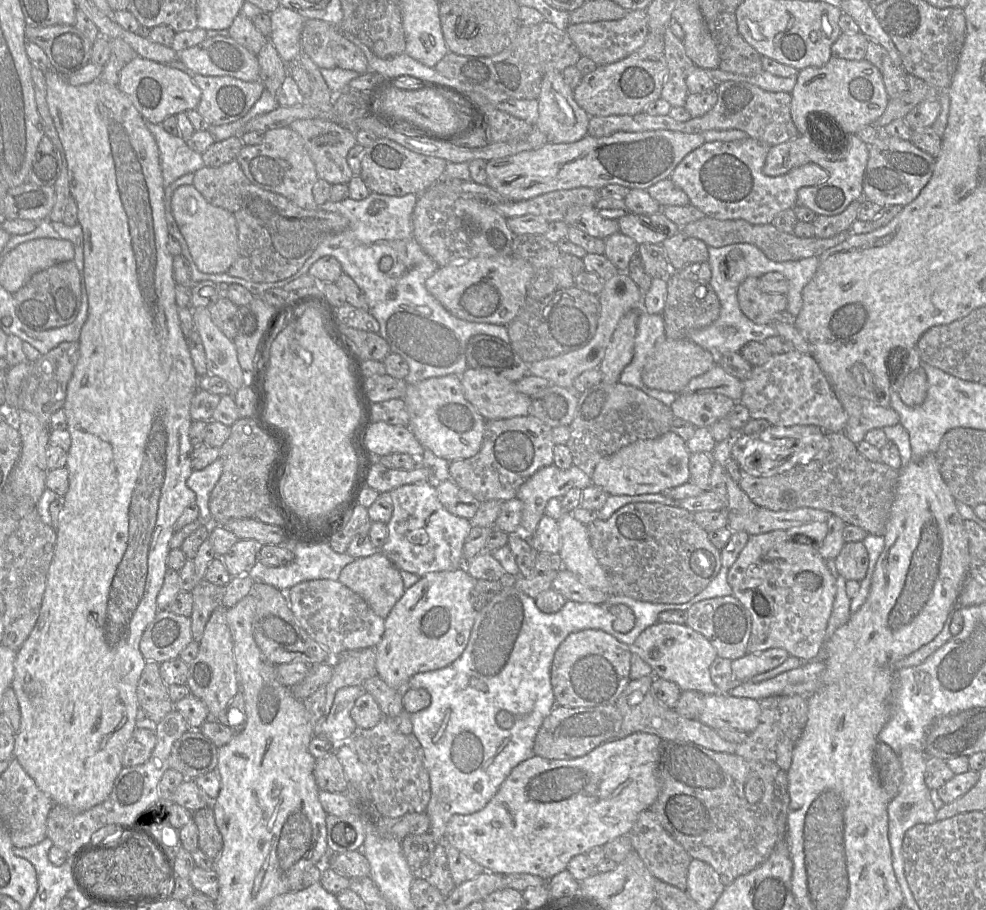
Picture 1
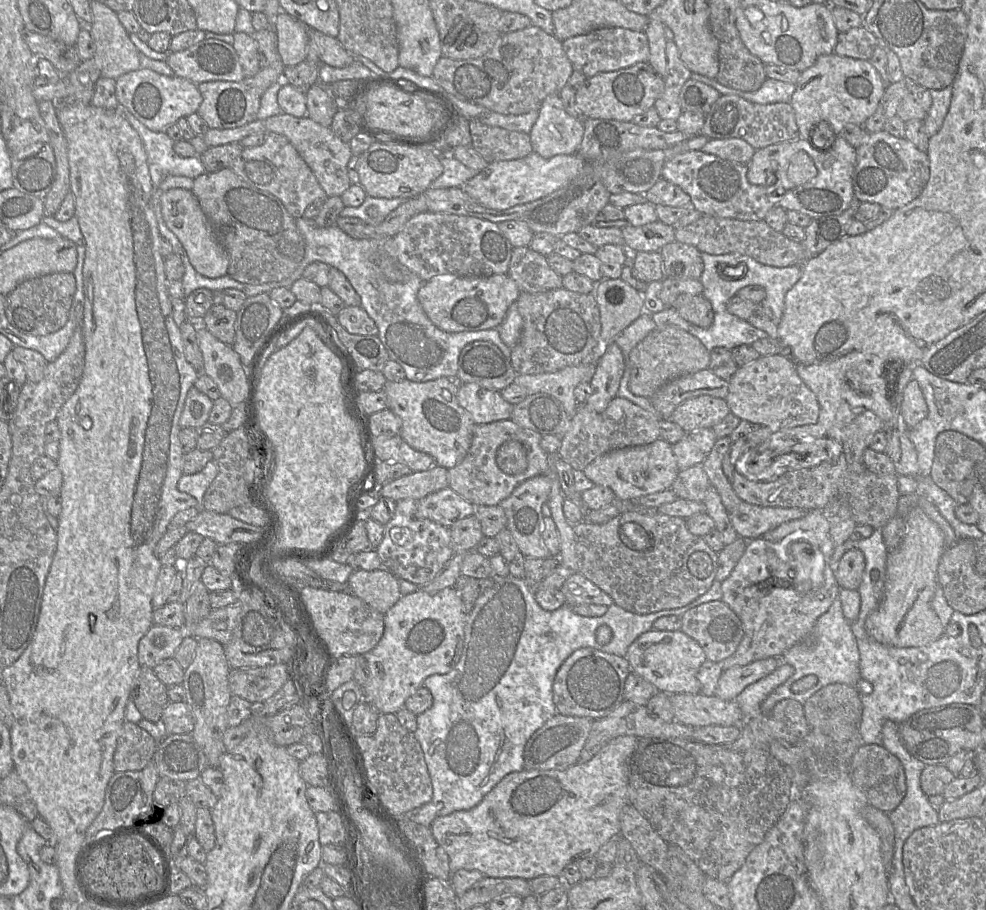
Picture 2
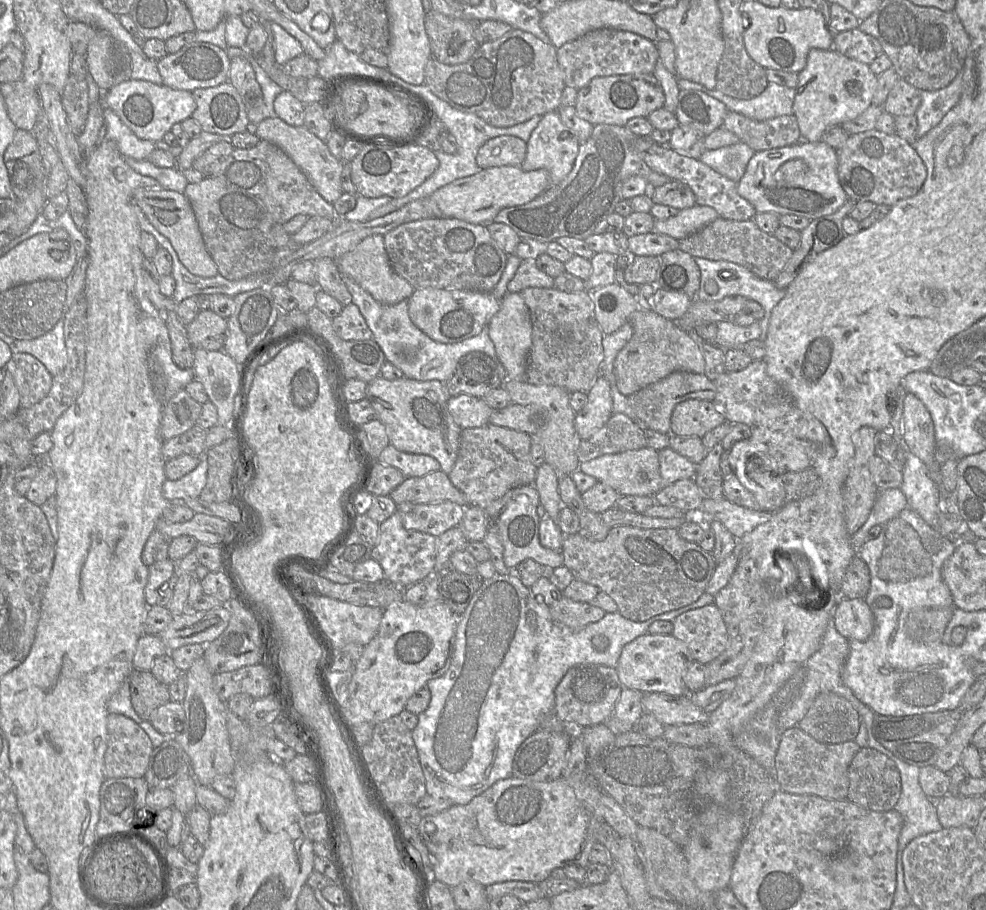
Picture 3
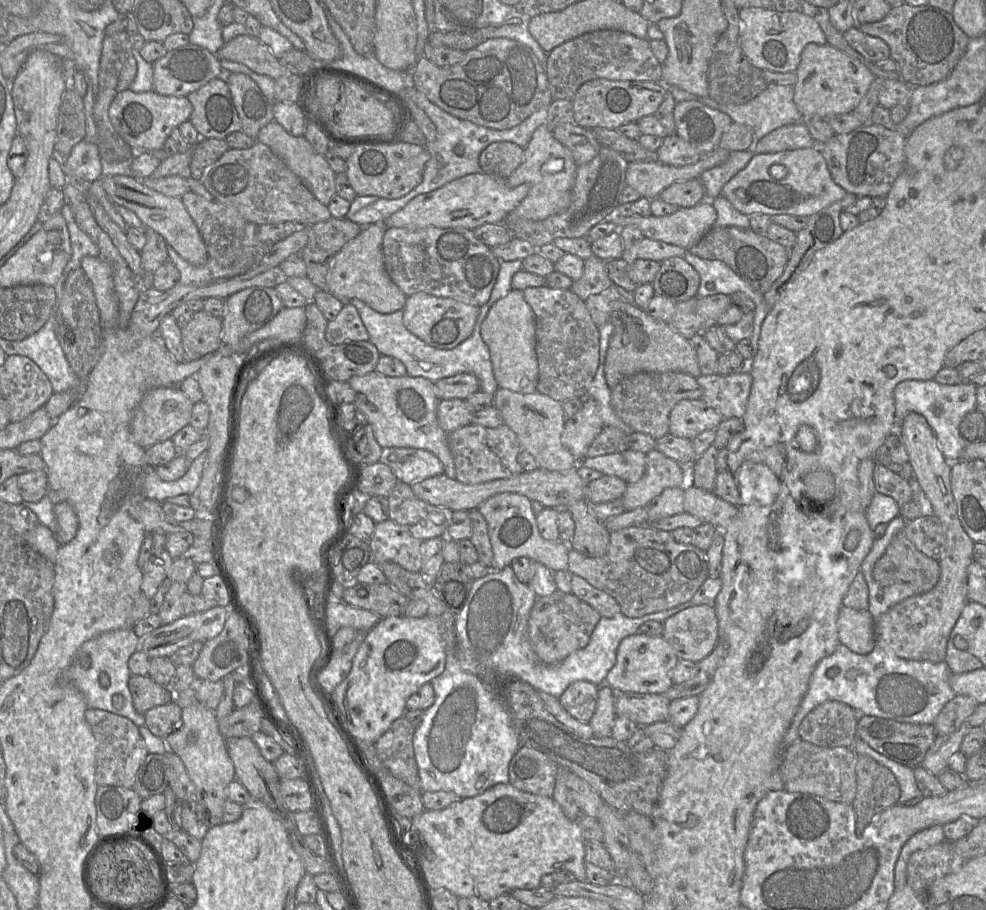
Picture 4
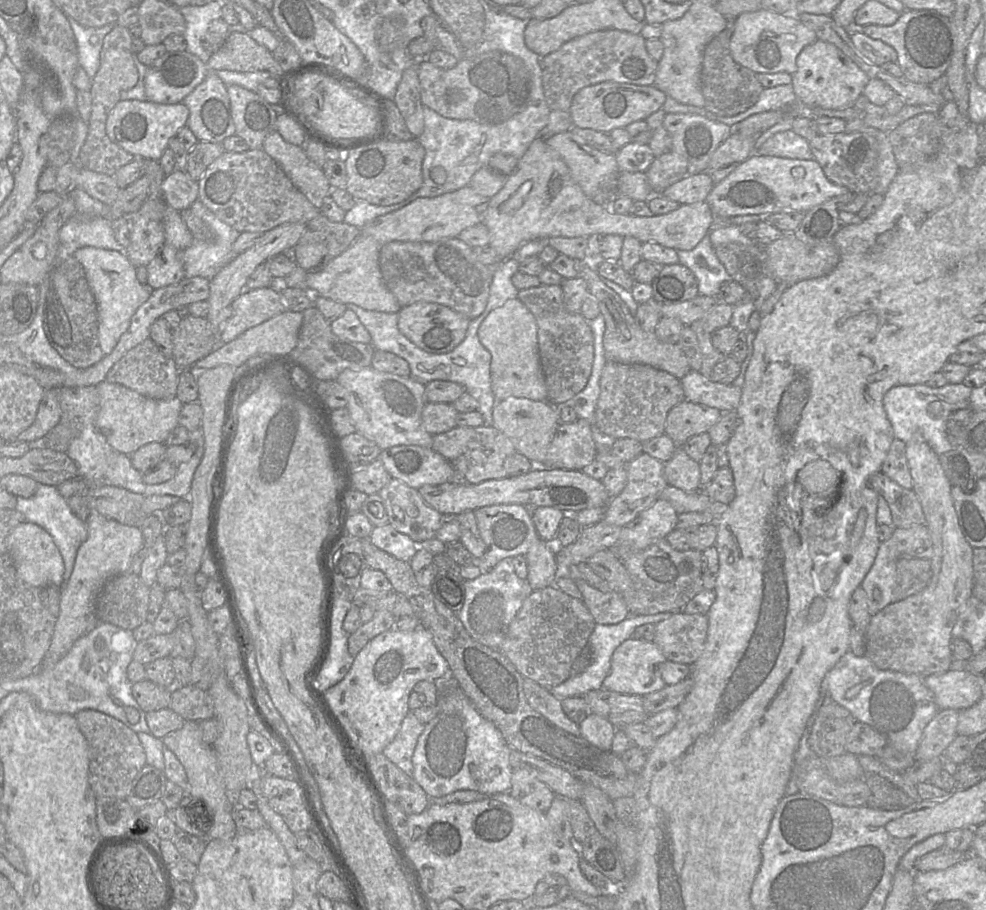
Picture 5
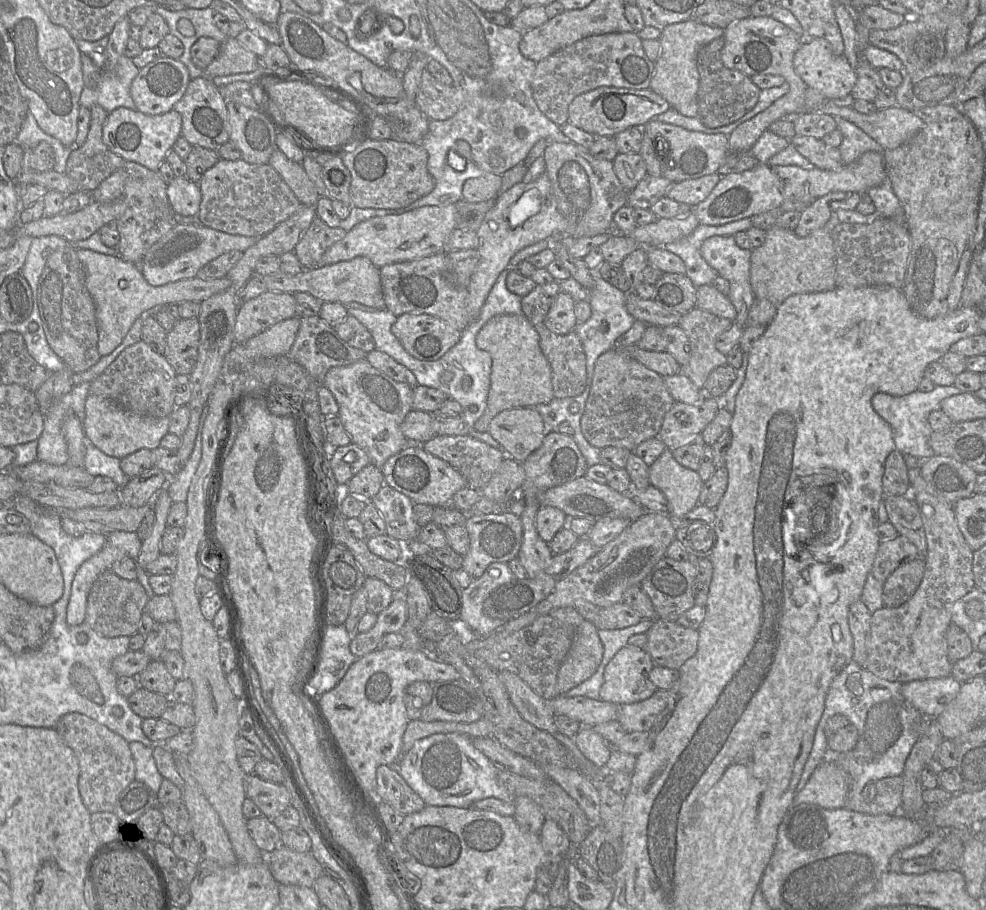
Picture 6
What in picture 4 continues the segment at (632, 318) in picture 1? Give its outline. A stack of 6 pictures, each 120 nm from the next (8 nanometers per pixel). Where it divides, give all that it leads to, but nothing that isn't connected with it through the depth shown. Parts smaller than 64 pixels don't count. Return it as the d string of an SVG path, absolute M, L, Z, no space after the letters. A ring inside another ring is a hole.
M585 398L582 408L572 418L566 419L561 442L580 462L586 458L588 448L603 428L597 402Z

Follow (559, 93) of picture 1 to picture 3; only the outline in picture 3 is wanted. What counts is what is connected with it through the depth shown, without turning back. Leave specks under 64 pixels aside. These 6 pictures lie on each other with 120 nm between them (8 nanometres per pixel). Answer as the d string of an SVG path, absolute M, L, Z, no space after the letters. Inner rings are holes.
M551 111L541 117L527 142L526 157L521 164L524 171L544 169L548 173L549 187L559 184L572 170L578 155L580 142L563 124L558 111Z

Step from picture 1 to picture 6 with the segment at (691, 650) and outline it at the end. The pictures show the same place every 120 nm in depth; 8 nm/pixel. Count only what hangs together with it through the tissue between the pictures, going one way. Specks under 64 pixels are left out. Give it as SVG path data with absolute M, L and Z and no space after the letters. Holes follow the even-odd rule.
M622 647L606 665L601 700L624 705L648 699L658 690L649 677L653 667L644 649Z

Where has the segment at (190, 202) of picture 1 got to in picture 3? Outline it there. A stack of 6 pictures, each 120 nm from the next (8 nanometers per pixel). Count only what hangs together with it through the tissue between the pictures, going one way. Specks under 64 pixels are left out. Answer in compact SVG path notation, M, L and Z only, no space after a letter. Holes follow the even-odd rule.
M138 188L133 193L133 202L142 209L150 223L170 240L180 261L190 273L202 278L214 277L219 273L205 246L192 206L184 193Z

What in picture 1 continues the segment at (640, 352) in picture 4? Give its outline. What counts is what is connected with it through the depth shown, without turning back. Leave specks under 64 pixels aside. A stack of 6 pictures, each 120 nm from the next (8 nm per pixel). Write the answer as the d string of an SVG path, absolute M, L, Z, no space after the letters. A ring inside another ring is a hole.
M665 338L648 356L642 372L642 382L651 389L679 394L692 378L704 374L714 365L712 354L693 341L687 338Z

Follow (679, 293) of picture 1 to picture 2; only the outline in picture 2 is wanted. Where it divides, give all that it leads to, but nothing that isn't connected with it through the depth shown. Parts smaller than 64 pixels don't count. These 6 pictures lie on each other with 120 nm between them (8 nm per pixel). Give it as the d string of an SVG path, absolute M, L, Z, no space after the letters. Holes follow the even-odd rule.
M702 293L698 295L681 294L671 307L683 319L696 326L708 328L713 323L714 313L712 305Z

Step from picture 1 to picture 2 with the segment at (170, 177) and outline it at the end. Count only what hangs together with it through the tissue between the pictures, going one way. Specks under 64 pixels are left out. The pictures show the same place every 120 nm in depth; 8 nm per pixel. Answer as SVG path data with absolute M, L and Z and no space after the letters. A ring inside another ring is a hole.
M120 104L115 111L125 118L140 135L147 155L151 179L156 189L168 175L185 176L194 180L206 172L200 156L181 157L177 155L173 148L175 141L165 132L148 129Z

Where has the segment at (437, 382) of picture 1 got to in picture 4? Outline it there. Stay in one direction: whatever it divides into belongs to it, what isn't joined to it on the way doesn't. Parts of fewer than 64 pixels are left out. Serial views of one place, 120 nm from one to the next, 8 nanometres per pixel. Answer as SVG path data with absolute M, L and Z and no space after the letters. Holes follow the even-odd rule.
M376 370L348 380L356 393L354 404L367 418L377 442L382 448L407 447L427 450L436 455L444 466L444 473L456 479L454 460L447 442L447 433L437 419L440 401L434 383L424 377L389 377Z

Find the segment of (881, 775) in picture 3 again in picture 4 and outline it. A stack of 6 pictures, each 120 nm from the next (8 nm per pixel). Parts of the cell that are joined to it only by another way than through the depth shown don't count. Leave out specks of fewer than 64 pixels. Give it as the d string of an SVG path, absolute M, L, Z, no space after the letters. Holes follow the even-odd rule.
M857 756L856 796L851 803L856 812L857 827L865 828L871 819L896 805L900 786L894 774L869 756Z

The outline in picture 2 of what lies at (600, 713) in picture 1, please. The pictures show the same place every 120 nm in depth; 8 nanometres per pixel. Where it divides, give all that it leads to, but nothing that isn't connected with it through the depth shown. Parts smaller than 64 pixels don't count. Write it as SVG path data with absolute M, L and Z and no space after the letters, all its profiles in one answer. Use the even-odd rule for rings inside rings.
M556 714L546 721L527 741L524 770L563 770L577 763L595 719Z

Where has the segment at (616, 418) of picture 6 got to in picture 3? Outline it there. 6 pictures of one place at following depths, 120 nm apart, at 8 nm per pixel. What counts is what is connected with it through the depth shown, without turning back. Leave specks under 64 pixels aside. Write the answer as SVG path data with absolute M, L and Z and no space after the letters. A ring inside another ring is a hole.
M678 371L667 377L647 385L639 391L627 396L628 403L635 413L635 419L642 429L655 430L671 434L671 417L677 404L687 399L703 399L713 401L716 387L704 373Z

